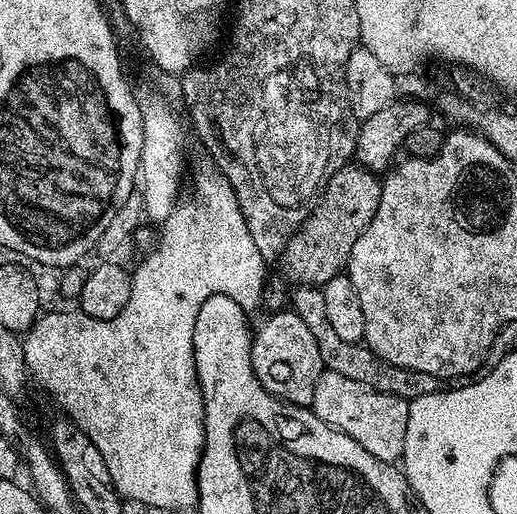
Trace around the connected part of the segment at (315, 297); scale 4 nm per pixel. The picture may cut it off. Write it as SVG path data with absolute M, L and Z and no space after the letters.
M297 287L294 290L294 293L291 293L292 312L297 313L299 319L303 319L303 323L307 323L307 327L311 327L311 335L315 335L315 343L319 343L322 366L328 372L343 375L347 379L355 379L355 383L363 383L375 391L402 397L407 402L419 399L423 395L442 392L443 381L440 377L427 375L427 371L411 371L399 367L395 363L387 363L364 343L343 343L343 339L339 339L339 335L331 328L331 322L327 319L327 311L323 308L323 295L320 288Z

